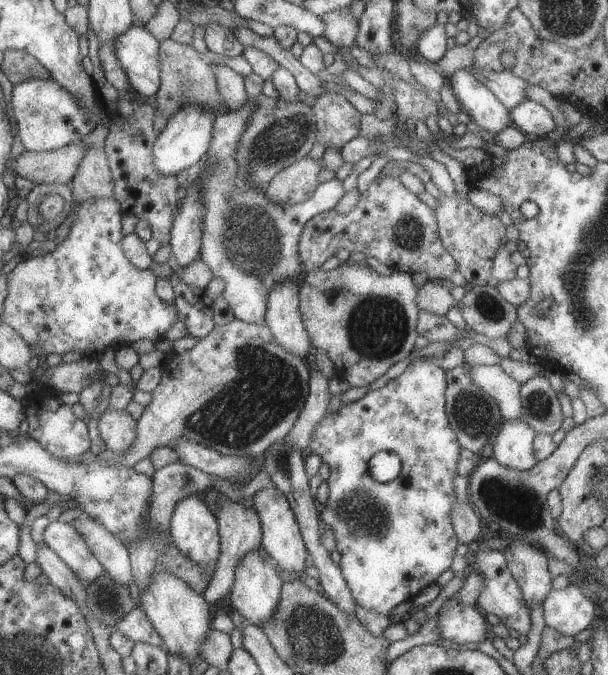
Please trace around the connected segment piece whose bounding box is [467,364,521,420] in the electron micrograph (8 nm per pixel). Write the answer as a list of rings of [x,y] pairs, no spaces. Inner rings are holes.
[[[473,364],[469,366],[469,378],[488,394],[499,407],[504,420],[521,419],[521,400],[519,386],[510,376],[507,376],[500,366]]]

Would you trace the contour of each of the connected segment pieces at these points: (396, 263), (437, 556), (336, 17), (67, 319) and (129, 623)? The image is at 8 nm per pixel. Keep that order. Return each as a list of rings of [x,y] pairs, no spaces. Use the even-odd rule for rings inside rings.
[[[389,176],[374,180],[349,214],[339,214],[331,209],[311,218],[299,242],[300,255],[306,272],[319,270],[339,250],[347,250],[376,258],[392,270],[411,275],[425,272],[428,278],[447,283],[445,278],[455,272],[456,262],[437,236],[437,228],[433,210],[405,188],[399,177]]]
[[[421,357],[420,360],[411,360],[410,364],[406,366],[403,373],[398,377],[391,379],[387,382],[381,382],[379,385],[373,387],[366,396],[355,402],[349,404],[343,404],[341,408],[335,413],[325,414],[321,418],[321,422],[317,424],[315,428],[315,434],[313,434],[313,440],[309,446],[309,451],[319,452],[325,459],[324,462],[328,464],[330,468],[329,476],[329,497],[325,506],[321,506],[321,516],[323,527],[331,528],[335,532],[335,538],[337,538],[337,551],[341,555],[339,566],[341,566],[341,572],[343,576],[346,576],[349,588],[355,596],[358,604],[369,608],[369,610],[375,610],[379,614],[391,614],[395,606],[399,606],[401,602],[406,600],[411,601],[423,586],[436,582],[435,578],[447,570],[451,564],[451,558],[453,558],[453,550],[455,546],[460,544],[457,540],[457,536],[453,534],[453,527],[451,524],[451,510],[453,510],[453,486],[451,486],[451,478],[455,476],[455,464],[459,460],[459,443],[455,440],[455,431],[450,427],[449,417],[446,415],[446,373],[441,369],[438,361],[433,358]],[[381,451],[396,452],[399,454],[400,470],[399,478],[391,480],[391,482],[381,483],[379,480],[375,480],[371,474],[369,462],[375,454],[379,454]]]
[[[352,6],[329,12],[322,16],[327,24],[325,37],[337,48],[351,48],[357,44],[360,19],[355,16]]]
[[[95,198],[83,202],[76,209],[69,235],[58,247],[44,256],[25,256],[7,274],[9,294],[3,312],[3,325],[14,328],[23,340],[35,351],[43,353],[67,354],[77,352],[82,357],[95,358],[108,348],[116,350],[131,346],[137,340],[146,339],[158,343],[179,320],[177,304],[169,304],[156,291],[158,276],[151,269],[137,268],[123,248],[121,232],[125,214],[120,202],[115,198]]]
[[[141,606],[135,608],[133,612],[126,613],[117,629],[135,642],[141,641],[166,649],[166,641],[163,640],[163,636],[159,634],[153,622],[150,622],[150,616]]]

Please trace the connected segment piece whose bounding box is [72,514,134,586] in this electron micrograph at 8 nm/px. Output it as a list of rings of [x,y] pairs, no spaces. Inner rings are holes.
[[[81,514],[72,523],[87,540],[87,546],[95,553],[95,558],[103,564],[103,568],[106,568],[119,584],[131,586],[134,574],[128,546],[91,516]]]

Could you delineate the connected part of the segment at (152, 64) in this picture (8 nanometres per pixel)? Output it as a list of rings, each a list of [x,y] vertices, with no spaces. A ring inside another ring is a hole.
[[[131,26],[127,32],[119,34],[119,38],[115,38],[115,52],[117,52],[117,58],[119,58],[119,64],[127,72],[129,80],[131,80],[131,86],[134,91],[137,91],[145,98],[139,96],[141,102],[147,102],[148,104],[157,103],[156,95],[162,87],[162,60],[160,57],[160,47],[162,43],[155,36],[153,32],[149,32],[149,29],[145,26]]]

